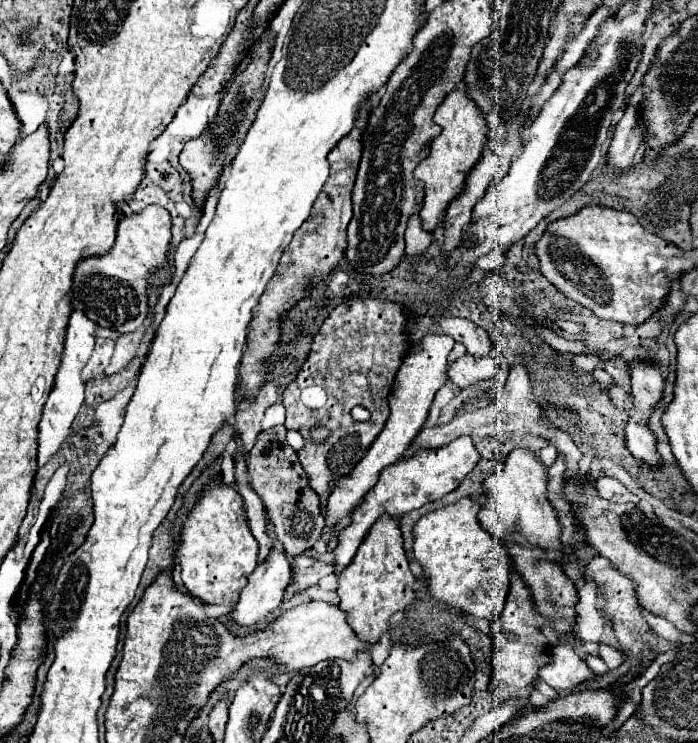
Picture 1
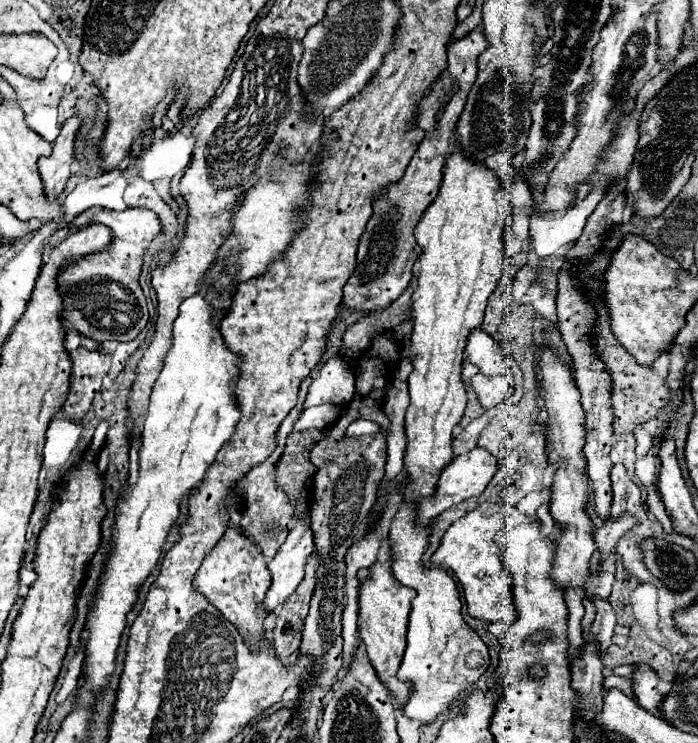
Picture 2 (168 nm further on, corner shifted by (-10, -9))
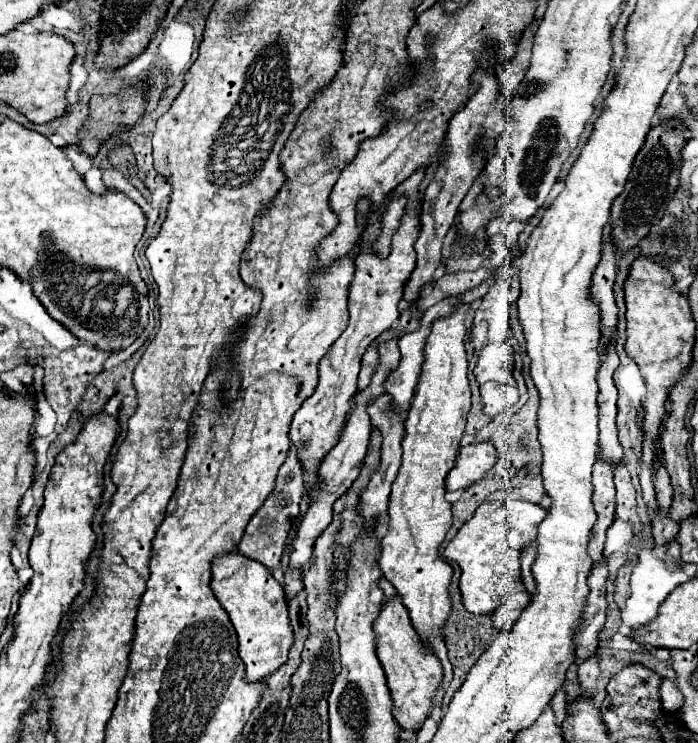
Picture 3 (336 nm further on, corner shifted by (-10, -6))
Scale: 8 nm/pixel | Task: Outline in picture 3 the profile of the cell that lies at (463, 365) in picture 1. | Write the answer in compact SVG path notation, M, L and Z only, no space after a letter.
M486 382L480 386L480 396L482 396L484 414L494 418L502 410L512 408L518 402L518 388L496 384L496 382Z

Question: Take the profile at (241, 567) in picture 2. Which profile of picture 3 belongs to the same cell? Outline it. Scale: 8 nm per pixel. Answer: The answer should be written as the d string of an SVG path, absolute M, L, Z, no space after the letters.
M232 552L230 556L222 554L220 558L214 560L212 590L214 590L216 598L220 600L220 604L224 606L224 610L228 612L228 616L234 624L234 630L238 634L238 654L246 666L246 680L260 682L266 676L270 676L272 672L276 672L276 668L280 668L288 660L288 650L292 648L292 640L294 640L292 626L288 624L288 606L284 602L282 584L276 582L274 576L270 574L270 570L264 568L260 562Z

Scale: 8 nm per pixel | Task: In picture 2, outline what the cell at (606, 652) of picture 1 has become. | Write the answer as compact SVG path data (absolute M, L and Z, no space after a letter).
M636 665L634 673L632 673L632 691L636 695L636 701L638 703L644 703L644 709L650 711L652 715L660 715L660 701L662 701L662 695L658 693L658 677L656 673L648 667L648 665Z

